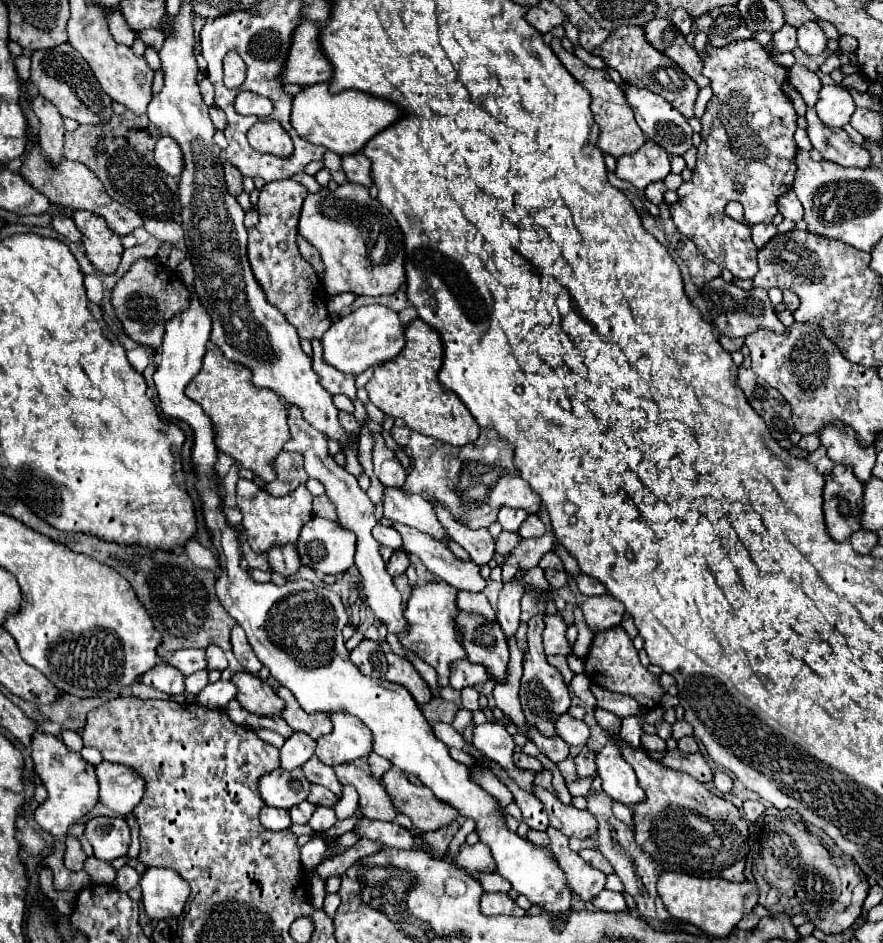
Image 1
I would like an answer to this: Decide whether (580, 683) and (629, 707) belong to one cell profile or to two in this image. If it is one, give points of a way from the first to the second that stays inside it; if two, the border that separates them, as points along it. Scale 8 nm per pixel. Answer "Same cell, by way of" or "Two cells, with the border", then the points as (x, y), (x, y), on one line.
Two cells, with the border (591, 683), (589, 689), (591, 689), (591, 693), (593, 693), (595, 699), (597, 700), (597, 707), (595, 707), (594, 709)

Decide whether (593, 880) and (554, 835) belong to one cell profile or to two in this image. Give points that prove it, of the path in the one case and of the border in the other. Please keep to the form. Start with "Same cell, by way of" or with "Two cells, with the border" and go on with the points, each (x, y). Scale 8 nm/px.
Same cell, by way of (559, 852)

